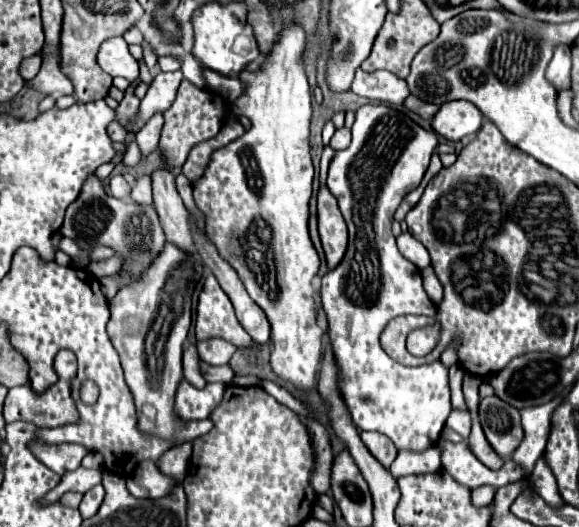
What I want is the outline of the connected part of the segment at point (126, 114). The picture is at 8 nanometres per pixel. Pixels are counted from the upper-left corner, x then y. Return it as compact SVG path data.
M128 87L124 99L120 101L120 105L118 105L118 109L116 109L116 113L118 113L118 121L120 121L122 125L130 125L132 117L134 117L136 111L138 111L138 105L140 105L140 99L134 95L132 87Z

